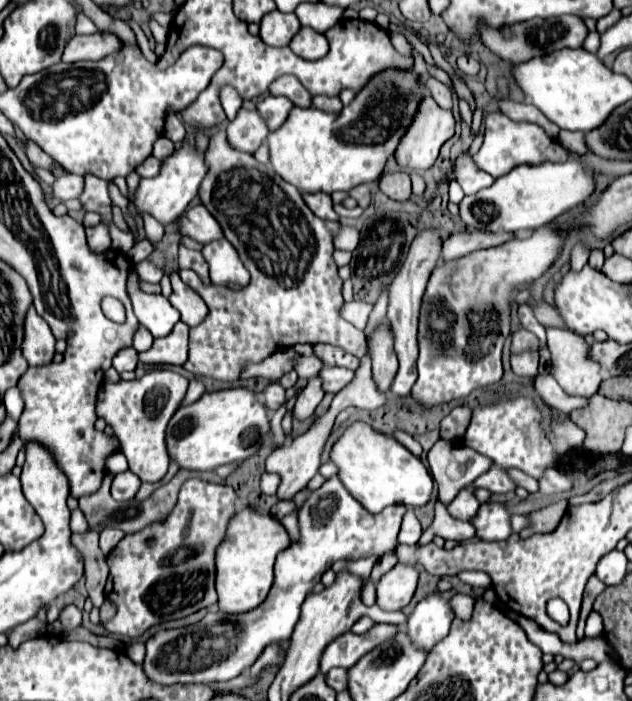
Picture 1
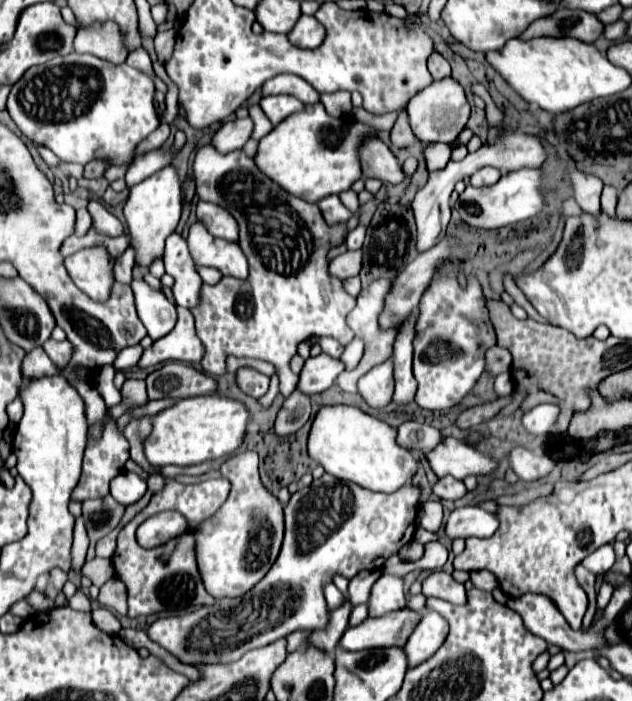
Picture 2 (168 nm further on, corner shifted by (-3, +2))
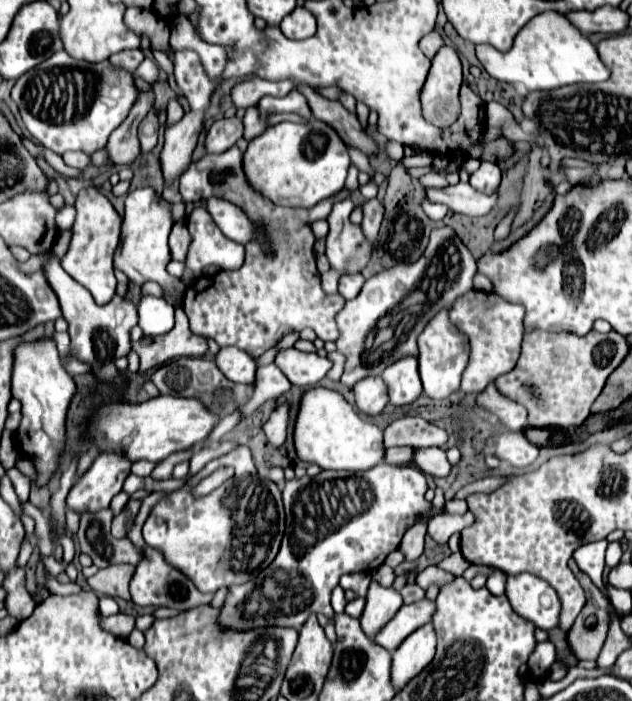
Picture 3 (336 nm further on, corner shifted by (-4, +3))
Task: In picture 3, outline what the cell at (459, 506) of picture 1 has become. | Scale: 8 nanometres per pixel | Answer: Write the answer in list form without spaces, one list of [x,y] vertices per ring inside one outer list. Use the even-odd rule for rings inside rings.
[[[427,447],[427,449],[417,449],[413,463],[427,475],[433,477],[449,477],[451,473],[451,463],[447,461],[447,455],[443,449],[437,447]]]

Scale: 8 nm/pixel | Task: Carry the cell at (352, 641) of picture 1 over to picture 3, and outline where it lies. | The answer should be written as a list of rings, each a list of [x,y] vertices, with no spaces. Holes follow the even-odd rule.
[[[421,599],[411,605],[403,605],[395,617],[373,637],[377,645],[387,651],[395,651],[415,629],[429,623],[433,617],[435,603],[429,599]]]

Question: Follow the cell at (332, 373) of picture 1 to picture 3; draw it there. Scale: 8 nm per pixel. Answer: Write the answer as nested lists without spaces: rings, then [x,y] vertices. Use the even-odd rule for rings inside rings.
[[[295,347],[279,353],[275,363],[297,387],[317,387],[319,381],[327,377],[329,369],[333,367],[327,357],[319,357],[317,353],[303,353]]]

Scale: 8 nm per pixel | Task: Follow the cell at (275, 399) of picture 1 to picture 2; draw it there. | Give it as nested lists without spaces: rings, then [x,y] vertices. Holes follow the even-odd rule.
[[[238,368],[238,372],[236,372],[238,388],[252,398],[260,398],[262,394],[266,394],[268,382],[270,382],[270,378],[260,374],[254,368]]]

